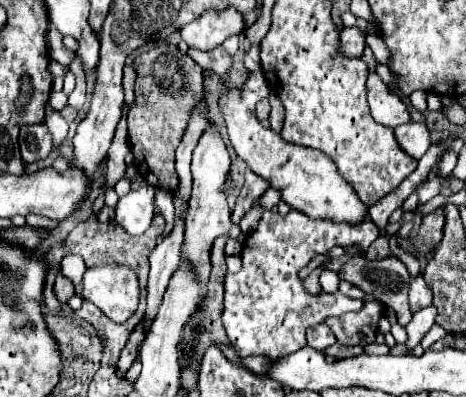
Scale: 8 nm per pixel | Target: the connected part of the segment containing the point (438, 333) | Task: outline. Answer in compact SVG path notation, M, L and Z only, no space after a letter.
M432 325L432 329L422 337L420 345L422 345L424 349L430 349L432 343L436 343L438 339L444 339L444 337L446 337L446 331L444 331L440 325Z

